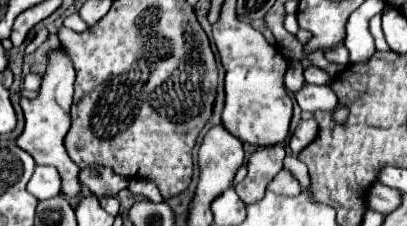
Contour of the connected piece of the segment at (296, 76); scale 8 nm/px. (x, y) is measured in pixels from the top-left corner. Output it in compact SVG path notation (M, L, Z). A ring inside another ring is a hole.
M298 61L290 63L290 69L286 73L286 89L290 93L296 93L296 91L302 89L302 85L304 85L304 75L302 73L304 73L304 67Z

